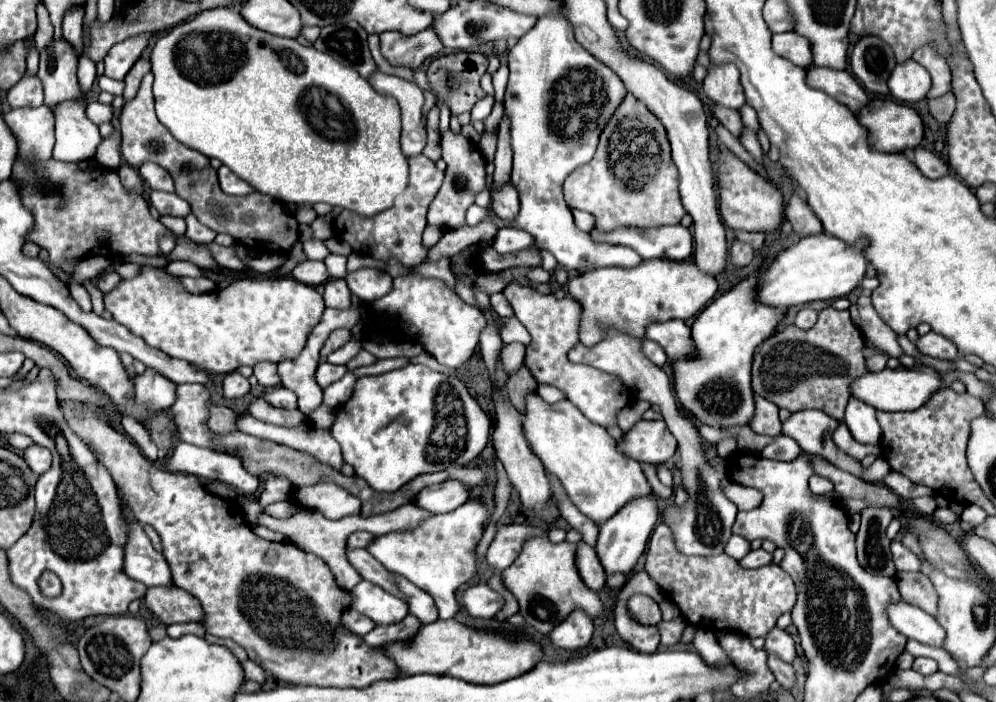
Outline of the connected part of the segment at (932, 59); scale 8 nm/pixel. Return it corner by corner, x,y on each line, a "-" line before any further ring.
932,46
918,48
914,52
912,60
916,60
918,64
922,64
930,72
930,76
932,76
932,88
926,94
926,98
938,98
938,96
942,96
942,94
946,94
946,92
952,90
948,64
944,62
944,58

